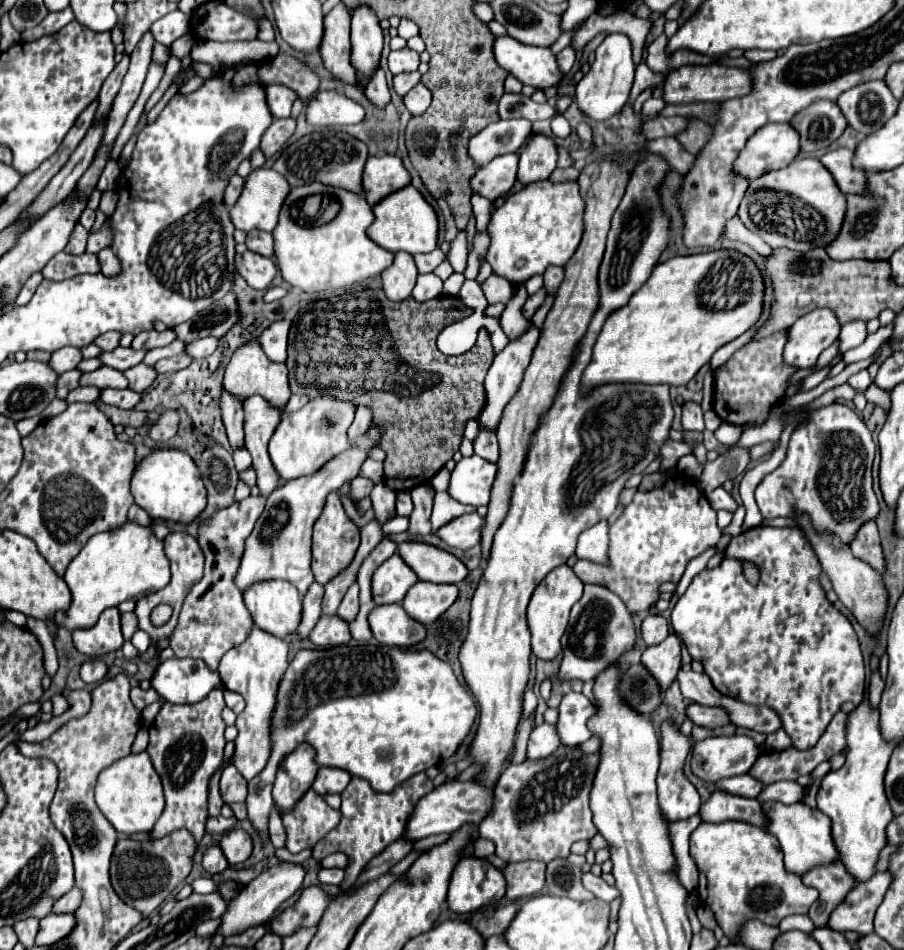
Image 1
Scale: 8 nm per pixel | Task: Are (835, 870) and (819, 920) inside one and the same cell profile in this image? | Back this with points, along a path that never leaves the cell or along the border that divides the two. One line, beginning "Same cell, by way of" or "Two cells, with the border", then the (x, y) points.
Same cell, by way of (827, 877), (829, 905)

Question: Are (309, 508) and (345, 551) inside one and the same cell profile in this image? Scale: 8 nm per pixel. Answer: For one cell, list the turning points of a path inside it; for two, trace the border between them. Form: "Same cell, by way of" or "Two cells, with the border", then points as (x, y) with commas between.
Two cells, with the border (314, 582), (310, 546), (312, 528), (325, 508), (329, 493), (340, 492)

